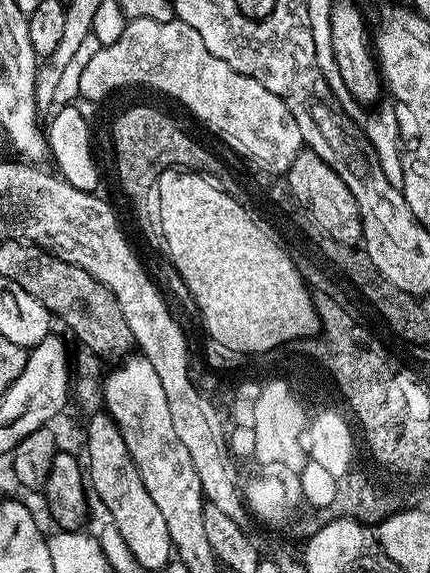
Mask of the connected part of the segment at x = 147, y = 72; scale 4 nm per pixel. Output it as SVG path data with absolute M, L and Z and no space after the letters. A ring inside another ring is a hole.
M130 19L121 36L117 36L113 44L101 46L93 60L85 65L79 98L99 102L122 86L152 86L176 98L233 153L271 173L286 175L293 160L304 149L301 128L297 120L293 120L293 112L289 112L285 100L273 96L265 84L257 84L257 80L229 68L225 60L213 56L213 52L205 48L205 40L184 22Z

